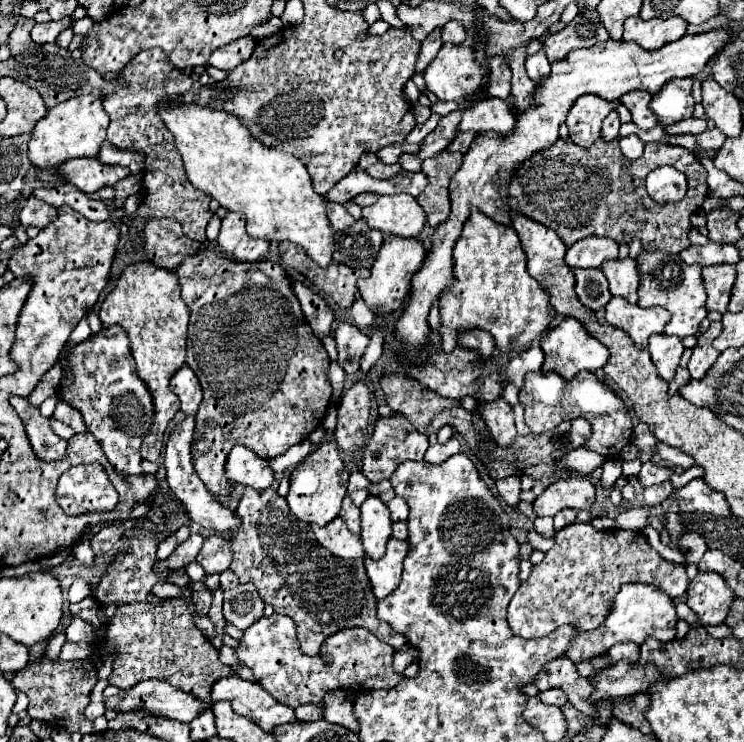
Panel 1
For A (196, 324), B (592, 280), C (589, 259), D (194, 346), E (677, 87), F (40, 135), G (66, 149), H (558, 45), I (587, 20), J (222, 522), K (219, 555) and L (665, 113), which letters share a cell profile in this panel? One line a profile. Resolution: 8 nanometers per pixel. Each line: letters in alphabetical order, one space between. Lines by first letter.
A D
B
C
E L
F G
H I
J
K

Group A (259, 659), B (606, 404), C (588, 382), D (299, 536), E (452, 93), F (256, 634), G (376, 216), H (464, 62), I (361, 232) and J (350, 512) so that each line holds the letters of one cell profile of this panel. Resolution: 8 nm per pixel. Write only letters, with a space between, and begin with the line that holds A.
A F
B C
D
E H
G
I
J

